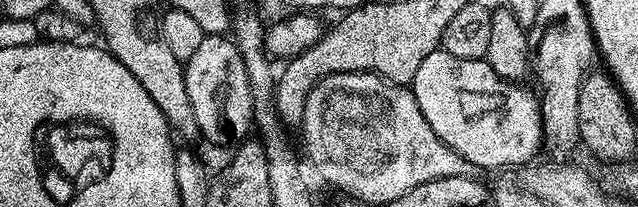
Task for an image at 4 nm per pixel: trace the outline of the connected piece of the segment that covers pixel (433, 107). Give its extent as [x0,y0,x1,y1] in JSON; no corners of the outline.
[410,49,543,169]

